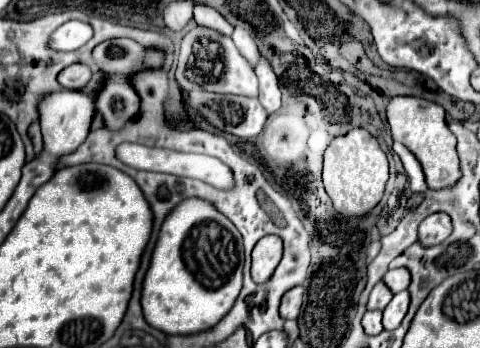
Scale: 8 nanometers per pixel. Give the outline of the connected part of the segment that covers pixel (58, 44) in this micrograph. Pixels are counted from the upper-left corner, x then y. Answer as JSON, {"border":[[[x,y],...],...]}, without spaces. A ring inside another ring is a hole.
{"border":[[[71,20],[71,22],[65,22],[63,26],[59,26],[59,28],[53,32],[51,48],[63,50],[63,52],[77,50],[77,48],[81,48],[85,42],[89,42],[91,36],[93,36],[93,28],[91,28],[87,22]]]}

